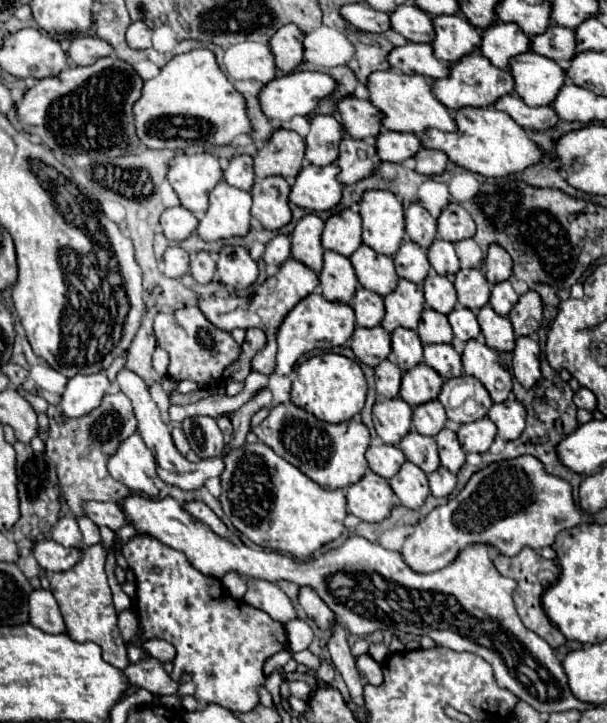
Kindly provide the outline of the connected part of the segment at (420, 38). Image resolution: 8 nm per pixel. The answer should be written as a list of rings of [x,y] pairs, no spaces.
[[[400,4],[390,14],[390,26],[410,42],[430,42],[434,38],[430,16],[412,4]]]

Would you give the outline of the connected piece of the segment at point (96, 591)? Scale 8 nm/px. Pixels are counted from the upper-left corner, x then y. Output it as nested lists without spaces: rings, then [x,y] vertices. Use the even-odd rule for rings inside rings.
[[[102,544],[88,546],[70,570],[66,572],[54,572],[49,575],[50,591],[54,594],[59,605],[66,634],[74,642],[94,642],[102,648],[102,658],[112,664],[118,670],[124,670],[128,666],[126,656],[126,644],[120,636],[118,624],[116,624],[116,612],[112,606],[112,592],[106,578],[106,548]]]

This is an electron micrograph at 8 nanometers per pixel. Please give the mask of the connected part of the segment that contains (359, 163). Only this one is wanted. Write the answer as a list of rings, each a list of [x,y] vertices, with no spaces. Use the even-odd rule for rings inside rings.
[[[344,136],[338,150],[340,150],[340,154],[338,154],[336,164],[340,166],[340,174],[338,174],[340,184],[358,182],[358,180],[370,176],[372,168],[376,164],[380,164],[380,160],[376,156],[376,148],[364,140],[354,140],[350,136]],[[358,152],[364,152],[364,158],[360,158]]]

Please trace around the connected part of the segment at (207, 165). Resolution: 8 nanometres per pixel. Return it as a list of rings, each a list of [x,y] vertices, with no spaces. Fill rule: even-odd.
[[[178,154],[168,168],[168,180],[180,198],[180,204],[202,216],[206,212],[208,194],[220,182],[222,168],[218,160],[208,154]]]

